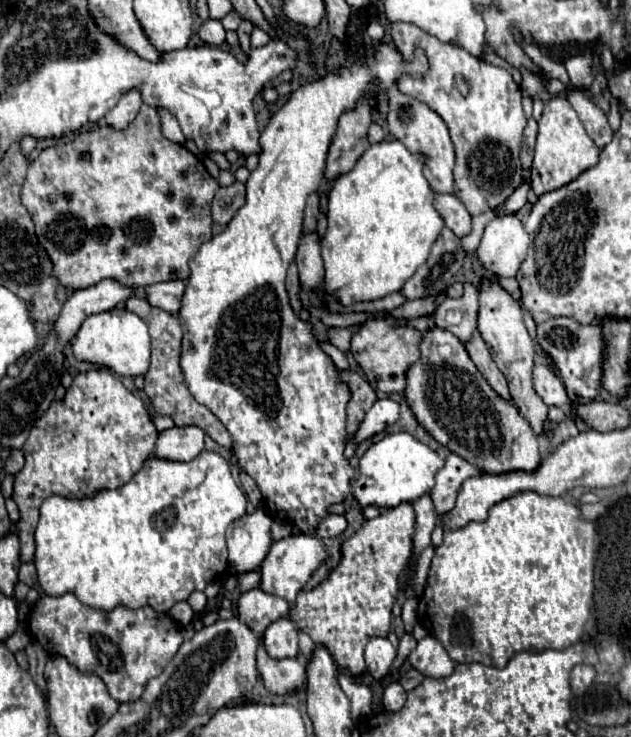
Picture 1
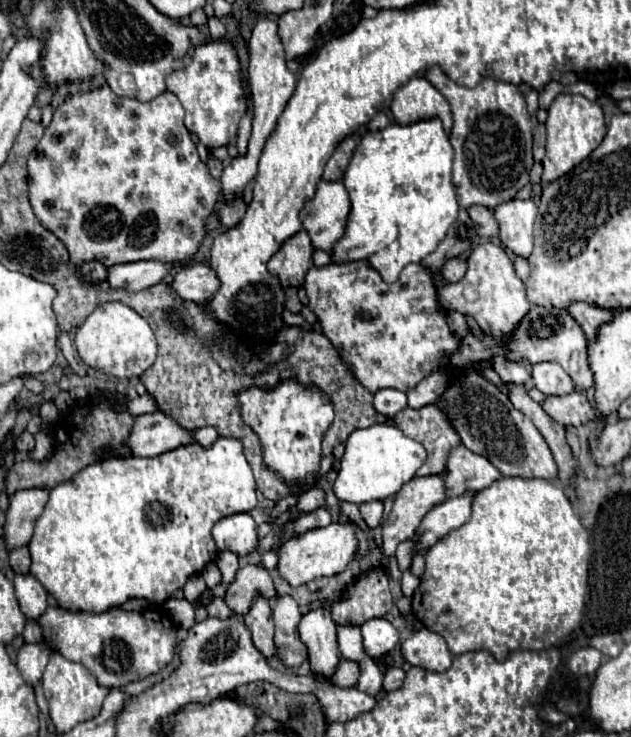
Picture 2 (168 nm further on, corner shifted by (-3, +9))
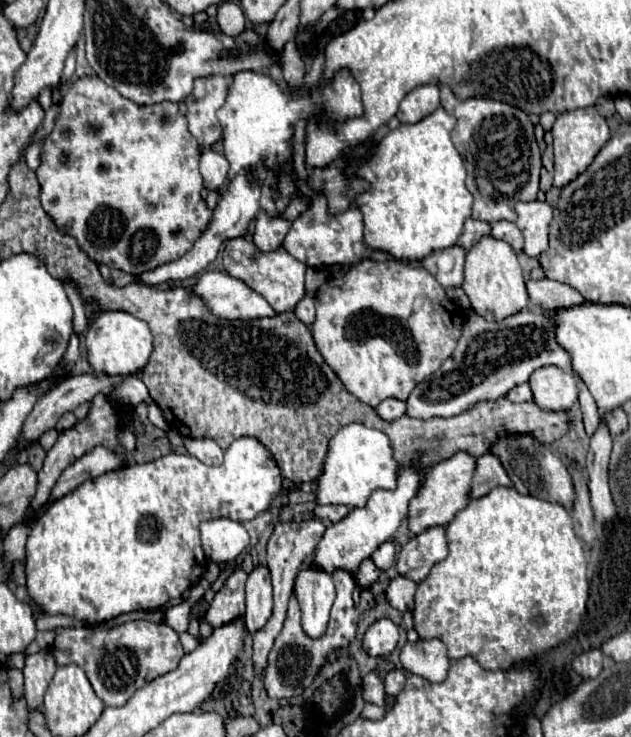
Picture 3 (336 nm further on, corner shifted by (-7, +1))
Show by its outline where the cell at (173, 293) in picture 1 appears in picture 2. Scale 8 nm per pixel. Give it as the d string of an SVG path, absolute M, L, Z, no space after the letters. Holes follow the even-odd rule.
M190 265L186 269L180 269L172 279L172 289L176 295L184 301L204 303L216 293L218 289L216 273L208 265Z

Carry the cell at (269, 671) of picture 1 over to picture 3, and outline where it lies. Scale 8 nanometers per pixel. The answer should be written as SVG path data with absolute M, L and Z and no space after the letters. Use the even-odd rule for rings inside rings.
M258 565L252 569L246 581L246 629L250 633L264 627L268 617L272 615L272 583L266 565Z

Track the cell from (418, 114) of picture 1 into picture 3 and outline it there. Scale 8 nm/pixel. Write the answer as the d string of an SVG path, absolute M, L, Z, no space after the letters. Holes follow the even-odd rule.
M420 85L412 89L400 103L396 117L400 123L416 123L440 107L440 89L436 85Z

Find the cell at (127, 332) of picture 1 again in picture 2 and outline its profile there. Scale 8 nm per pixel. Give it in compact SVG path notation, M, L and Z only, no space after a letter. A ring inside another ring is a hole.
M118 301L98 305L96 311L92 311L92 315L78 327L74 343L86 365L120 379L140 377L156 359L156 339L152 327L132 307Z

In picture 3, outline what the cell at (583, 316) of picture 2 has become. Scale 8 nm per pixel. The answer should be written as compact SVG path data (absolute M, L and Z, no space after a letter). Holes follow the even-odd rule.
M526 279L530 305L540 309L558 309L584 303L584 297L570 285L554 279Z

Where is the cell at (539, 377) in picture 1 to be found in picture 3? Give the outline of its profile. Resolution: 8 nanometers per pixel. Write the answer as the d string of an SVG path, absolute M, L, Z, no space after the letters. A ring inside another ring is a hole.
M546 365L530 375L534 401L544 411L568 411L578 401L578 387L572 373Z

